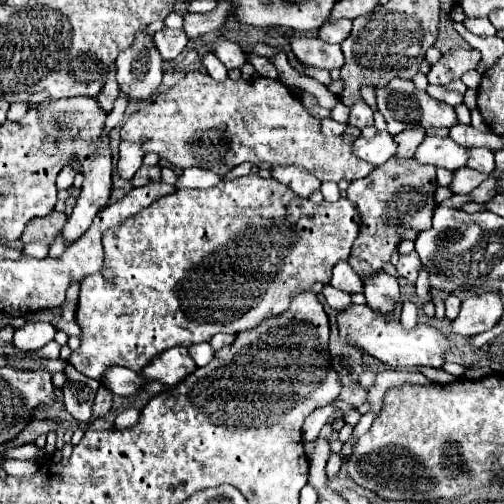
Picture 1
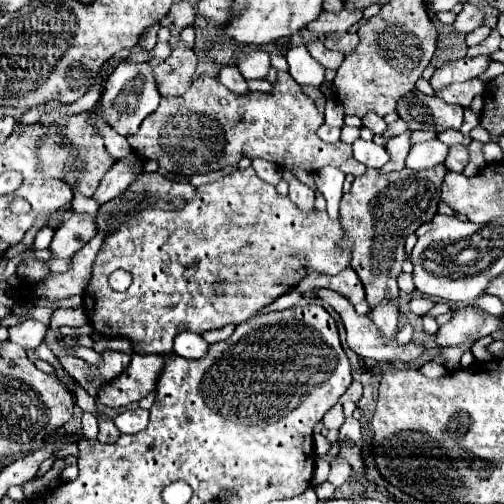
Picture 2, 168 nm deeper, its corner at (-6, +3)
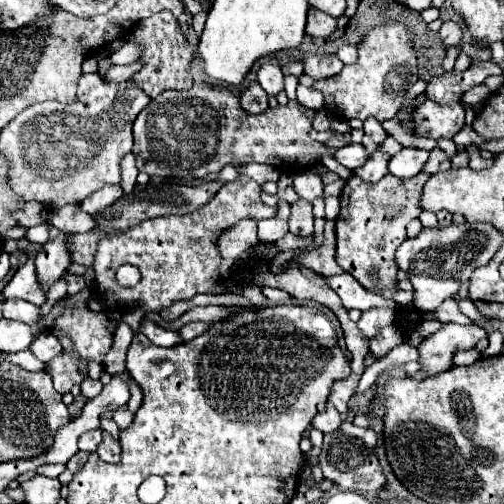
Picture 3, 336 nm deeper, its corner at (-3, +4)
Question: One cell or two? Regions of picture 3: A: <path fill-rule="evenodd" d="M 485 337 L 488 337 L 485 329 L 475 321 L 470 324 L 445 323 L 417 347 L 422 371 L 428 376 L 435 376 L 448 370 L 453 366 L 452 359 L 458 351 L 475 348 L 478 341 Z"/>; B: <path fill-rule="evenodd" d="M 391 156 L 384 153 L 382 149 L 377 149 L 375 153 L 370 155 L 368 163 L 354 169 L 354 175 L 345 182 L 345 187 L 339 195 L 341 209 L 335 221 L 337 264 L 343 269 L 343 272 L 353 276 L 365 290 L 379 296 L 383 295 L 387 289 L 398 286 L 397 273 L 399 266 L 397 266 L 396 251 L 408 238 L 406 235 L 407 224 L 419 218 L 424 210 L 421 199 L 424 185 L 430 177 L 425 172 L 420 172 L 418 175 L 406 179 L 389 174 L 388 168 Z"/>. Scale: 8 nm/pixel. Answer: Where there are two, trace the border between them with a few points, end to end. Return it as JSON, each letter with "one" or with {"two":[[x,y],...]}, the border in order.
{"A":"one","B":{"two":[[388,174],[385,174],[376,182],[369,182],[356,174],[354,175]]}}

